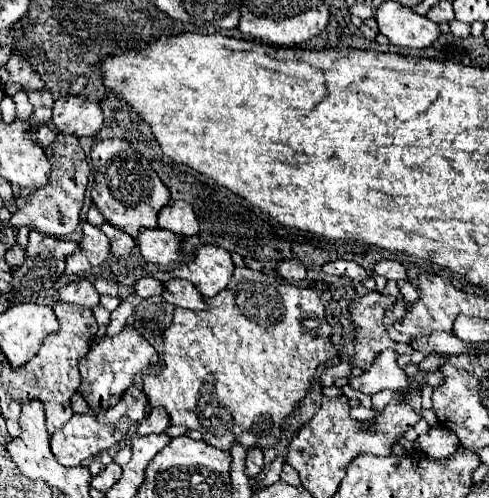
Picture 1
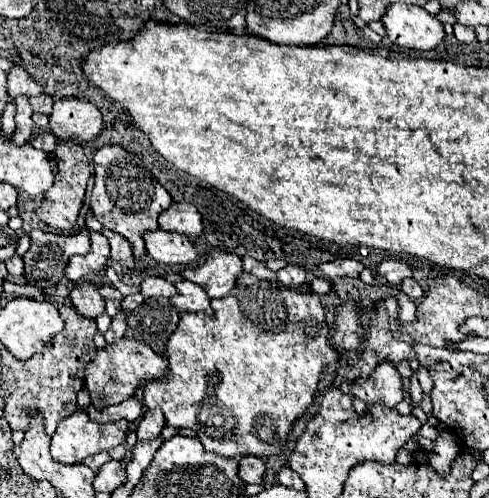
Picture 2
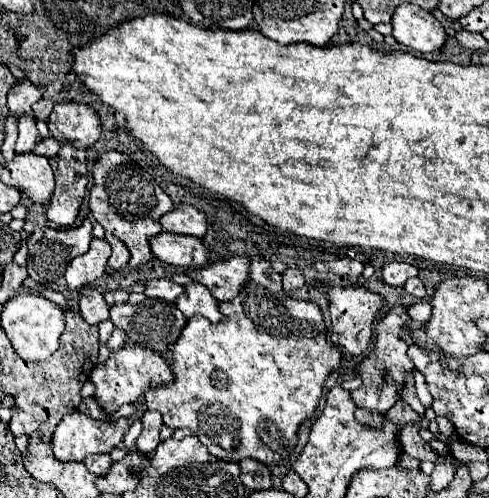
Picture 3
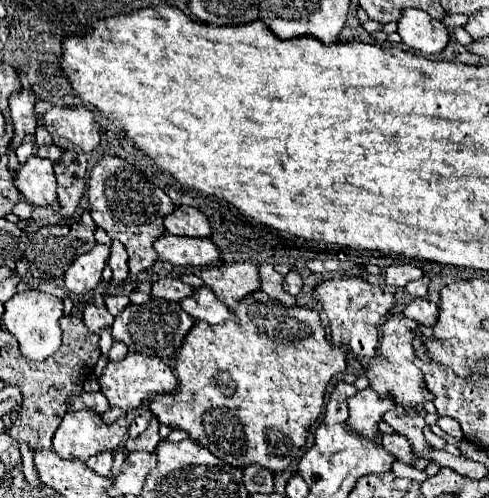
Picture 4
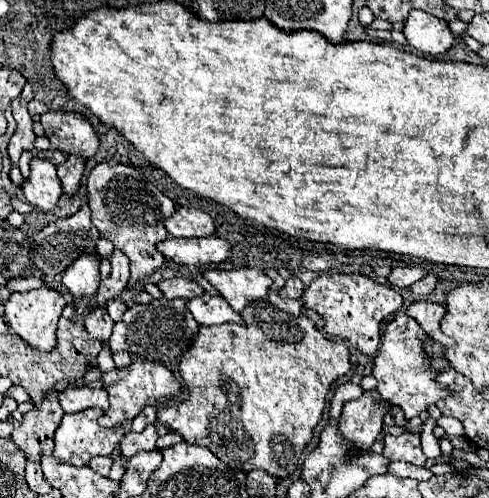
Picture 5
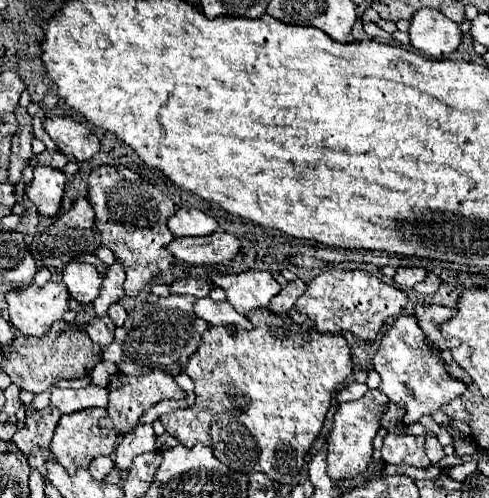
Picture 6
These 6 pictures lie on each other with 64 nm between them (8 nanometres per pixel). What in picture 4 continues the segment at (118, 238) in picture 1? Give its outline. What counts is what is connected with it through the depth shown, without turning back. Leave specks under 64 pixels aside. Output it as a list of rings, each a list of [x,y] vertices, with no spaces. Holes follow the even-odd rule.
[[[112,240],[112,254],[110,254],[108,266],[112,268],[112,274],[114,274],[112,282],[120,286],[128,276],[128,254],[126,254],[126,248],[118,240]]]

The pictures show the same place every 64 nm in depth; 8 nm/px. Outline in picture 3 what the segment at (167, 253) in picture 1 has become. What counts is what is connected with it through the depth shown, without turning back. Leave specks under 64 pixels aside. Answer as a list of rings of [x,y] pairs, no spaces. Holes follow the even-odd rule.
[[[160,232],[150,238],[150,250],[164,264],[188,268],[188,266],[202,266],[208,262],[208,250],[204,248],[202,240],[194,236]]]

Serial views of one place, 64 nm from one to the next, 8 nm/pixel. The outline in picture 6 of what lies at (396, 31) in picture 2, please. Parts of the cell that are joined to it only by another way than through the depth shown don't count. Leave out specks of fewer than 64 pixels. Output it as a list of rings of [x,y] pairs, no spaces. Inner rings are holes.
[[[422,8],[420,12],[414,12],[410,20],[408,36],[414,50],[434,58],[448,56],[462,42],[460,28],[444,14],[432,8]]]

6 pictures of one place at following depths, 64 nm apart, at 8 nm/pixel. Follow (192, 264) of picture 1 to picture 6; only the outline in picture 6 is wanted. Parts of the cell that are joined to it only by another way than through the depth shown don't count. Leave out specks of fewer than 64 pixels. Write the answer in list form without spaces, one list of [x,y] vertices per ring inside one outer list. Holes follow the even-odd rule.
[[[246,270],[240,274],[210,274],[210,280],[226,292],[228,302],[240,314],[246,314],[248,310],[260,306],[268,306],[268,302],[282,288],[270,272],[260,270]]]

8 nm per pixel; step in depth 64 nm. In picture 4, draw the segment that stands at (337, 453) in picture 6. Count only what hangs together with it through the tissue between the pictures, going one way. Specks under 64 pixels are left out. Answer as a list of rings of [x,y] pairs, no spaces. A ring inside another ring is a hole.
[[[366,388],[350,396],[348,406],[350,406],[350,418],[348,418],[350,428],[374,440],[378,434],[376,426],[382,420],[382,416],[394,406],[394,400],[392,396],[380,396],[372,388]]]

